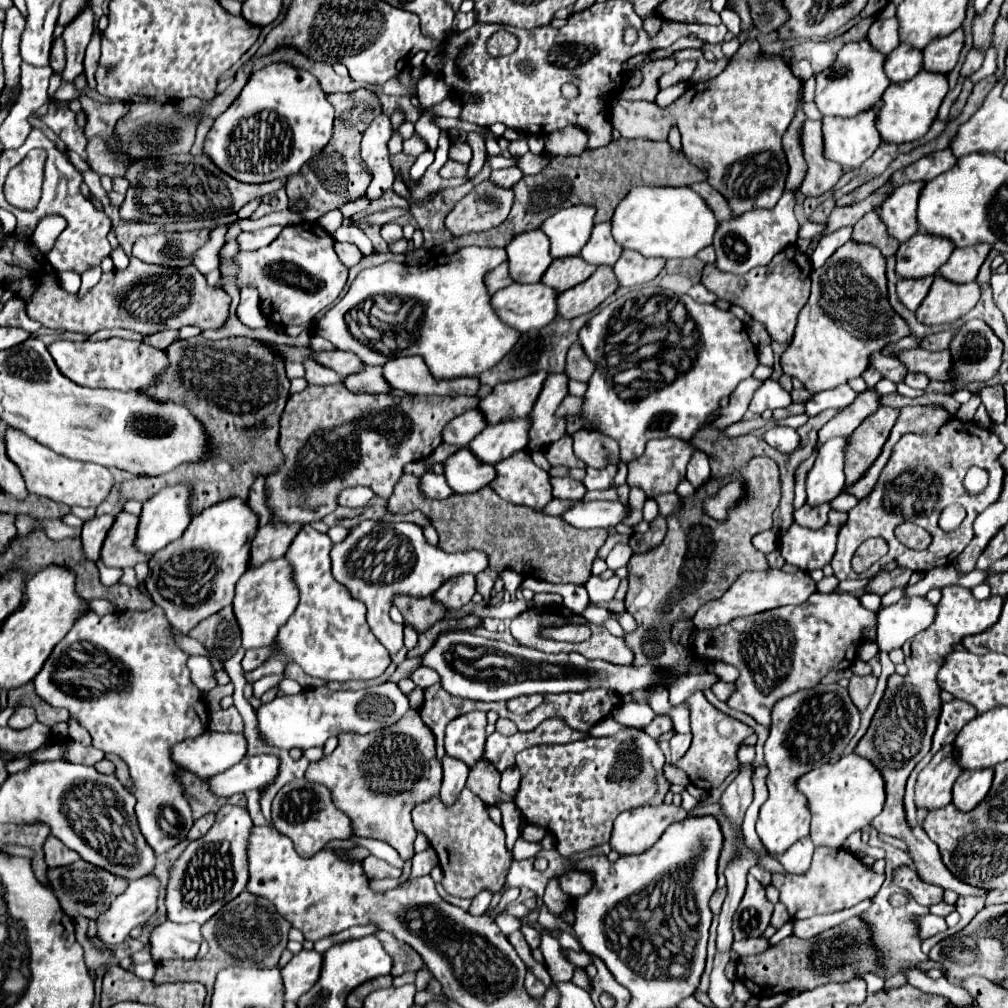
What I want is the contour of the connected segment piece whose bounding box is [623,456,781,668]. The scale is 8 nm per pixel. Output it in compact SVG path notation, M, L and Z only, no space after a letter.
M757 456L757 458L751 458L747 462L747 466L743 466L741 470L737 470L737 476L743 476L745 480L745 486L747 486L747 498L745 502L739 502L737 508L733 508L729 512L729 520L725 524L719 524L715 520L711 520L709 516L703 514L701 510L701 502L709 496L713 496L723 484L729 482L729 476L725 478L709 478L703 486L699 486L695 490L695 494L691 494L689 498L681 498L681 506L679 510L675 510L673 514L667 516L667 524L669 524L669 530L667 530L667 536L665 540L657 546L657 548L651 548L643 554L635 554L629 562L629 592L625 596L625 608L627 612L635 618L637 622L637 630L631 632L631 634L625 634L623 640L627 642L627 646L634 652L635 666L645 664L645 662L655 662L657 668L666 668L675 664L688 664L691 658L690 650L683 648L681 644L675 644L671 640L671 628L677 620L687 620L691 618L705 602L709 600L717 600L721 598L727 588L733 584L733 580L745 570L767 570L769 564L767 564L767 558L763 552L755 550L753 544L751 544L751 538L763 530L771 530L773 526L773 512L779 504L779 498L781 498L781 486L779 486L779 468L777 464L771 460L771 458L765 458L765 456Z

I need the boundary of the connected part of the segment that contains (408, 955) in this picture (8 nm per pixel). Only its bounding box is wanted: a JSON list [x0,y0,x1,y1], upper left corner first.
[377,932,425,976]

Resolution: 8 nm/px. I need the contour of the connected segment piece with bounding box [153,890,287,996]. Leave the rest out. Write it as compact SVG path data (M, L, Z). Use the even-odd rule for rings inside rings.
M247 890L231 900L201 926L203 940L209 944L209 952L199 960L165 960L157 964L153 982L201 982L209 996L213 992L215 976L225 966L251 966L251 968L273 968L279 962L281 952L287 948L287 920L277 914L275 906L259 896L249 894Z

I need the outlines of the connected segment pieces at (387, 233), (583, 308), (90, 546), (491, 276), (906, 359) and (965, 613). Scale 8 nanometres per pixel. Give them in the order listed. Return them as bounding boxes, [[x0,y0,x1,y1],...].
[[381,224,403,242],[557,266,619,318],[81,514,115,560],[487,262,513,294],[899,348,951,380],[855,586,1003,896]]

